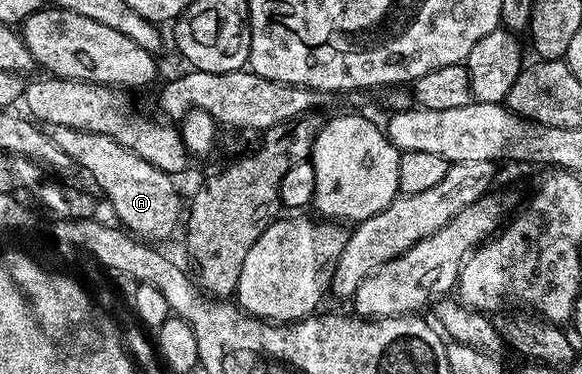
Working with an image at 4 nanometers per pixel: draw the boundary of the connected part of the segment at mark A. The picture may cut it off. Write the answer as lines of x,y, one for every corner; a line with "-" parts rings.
55,122
40,124
41,132
49,137
59,149
67,153
71,161
79,161
80,165
95,179
111,203
117,220
127,231
138,238
160,243
169,238
183,219
183,199
168,172
151,165
133,150
119,145
106,134
93,131
81,131
74,127
56,125

